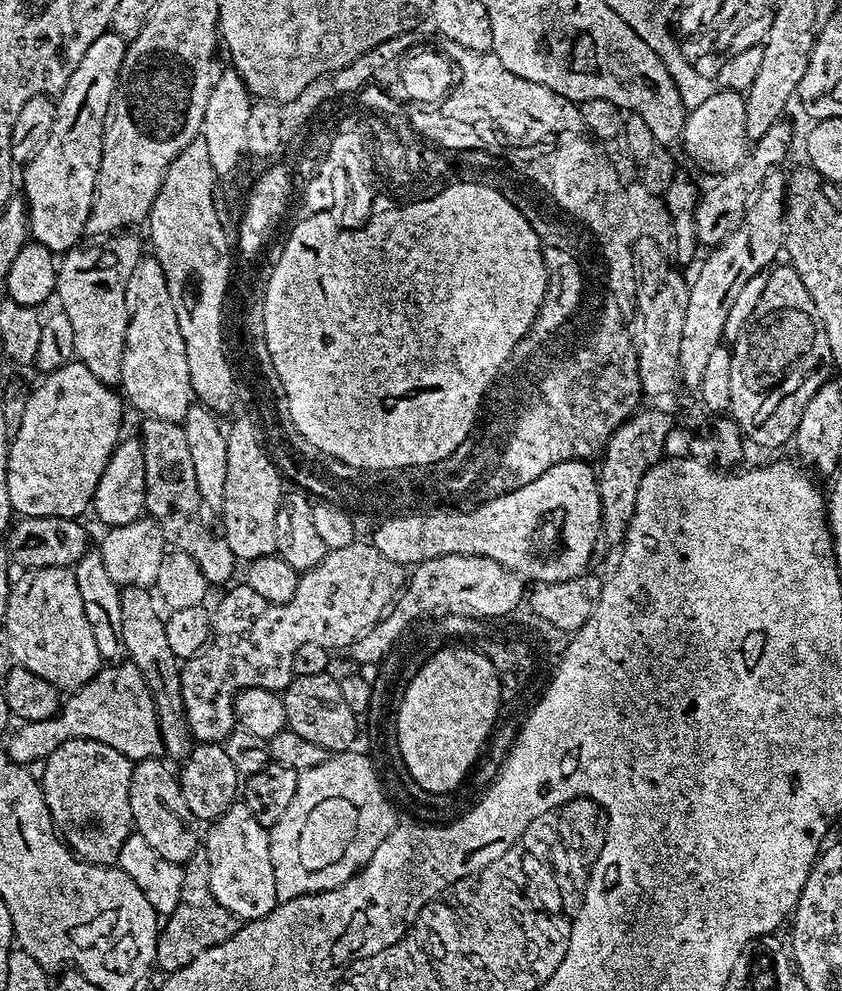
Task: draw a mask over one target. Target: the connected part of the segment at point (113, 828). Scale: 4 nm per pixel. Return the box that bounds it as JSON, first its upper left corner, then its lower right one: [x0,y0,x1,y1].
[42,739,134,865]

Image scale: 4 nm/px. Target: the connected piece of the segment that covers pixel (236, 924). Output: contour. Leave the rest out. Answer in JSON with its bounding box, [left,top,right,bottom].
[155,850,242,974]

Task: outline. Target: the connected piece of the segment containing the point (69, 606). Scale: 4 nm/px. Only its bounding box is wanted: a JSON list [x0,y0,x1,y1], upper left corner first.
[2,568,102,690]

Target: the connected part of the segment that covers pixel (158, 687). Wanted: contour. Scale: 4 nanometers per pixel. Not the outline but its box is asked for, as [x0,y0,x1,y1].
[120,586,194,762]

